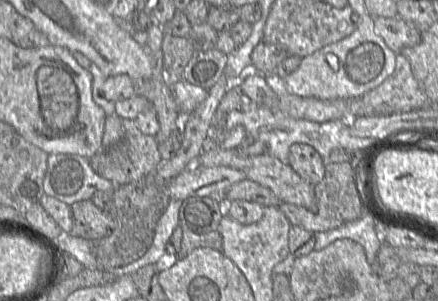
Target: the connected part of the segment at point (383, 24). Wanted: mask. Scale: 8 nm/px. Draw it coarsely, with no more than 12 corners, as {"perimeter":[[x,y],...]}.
{"perimeter":[[399,16],[373,17],[374,31],[395,53],[422,33]]}

